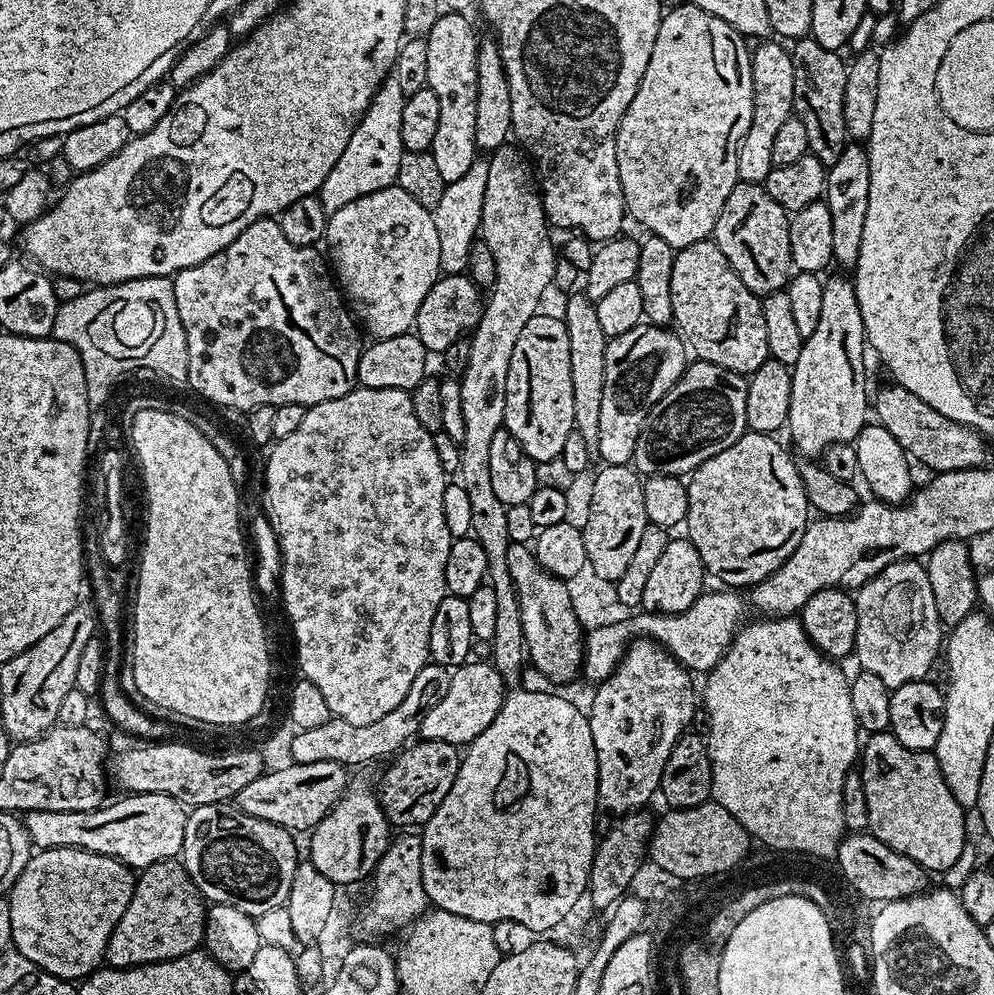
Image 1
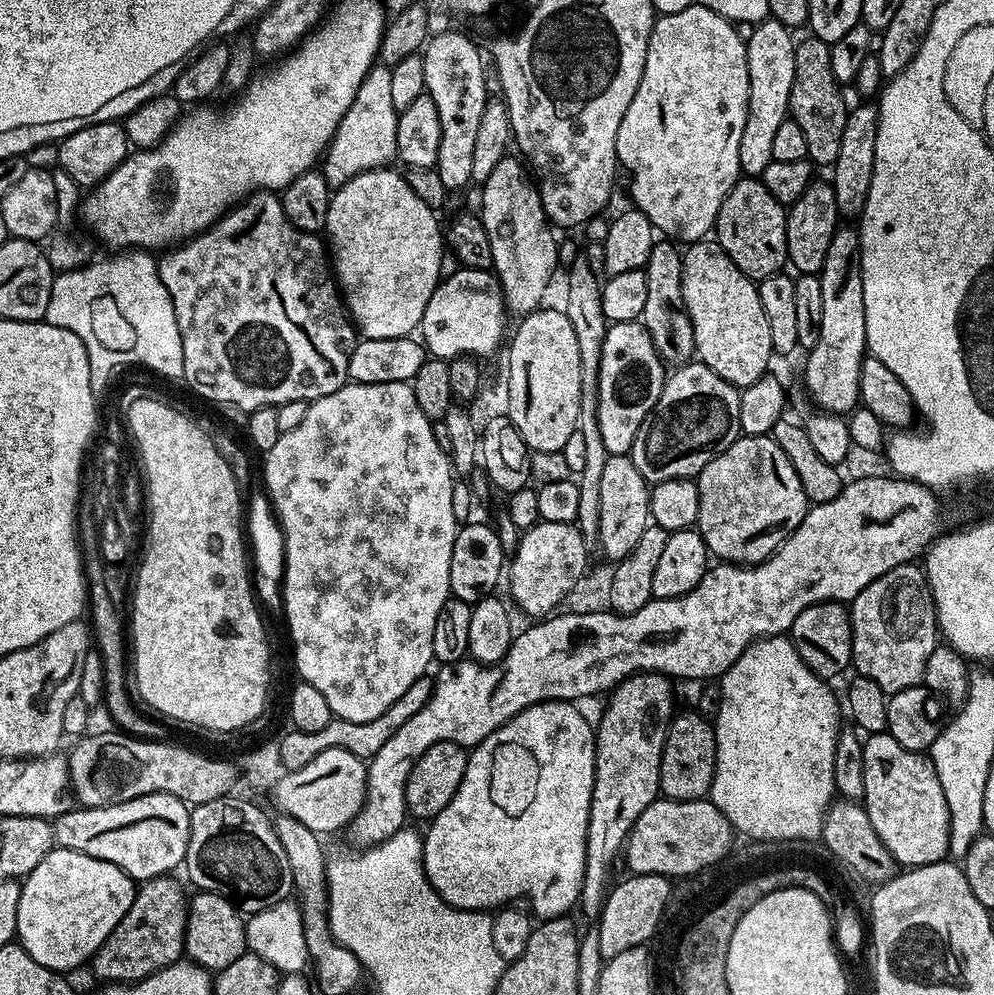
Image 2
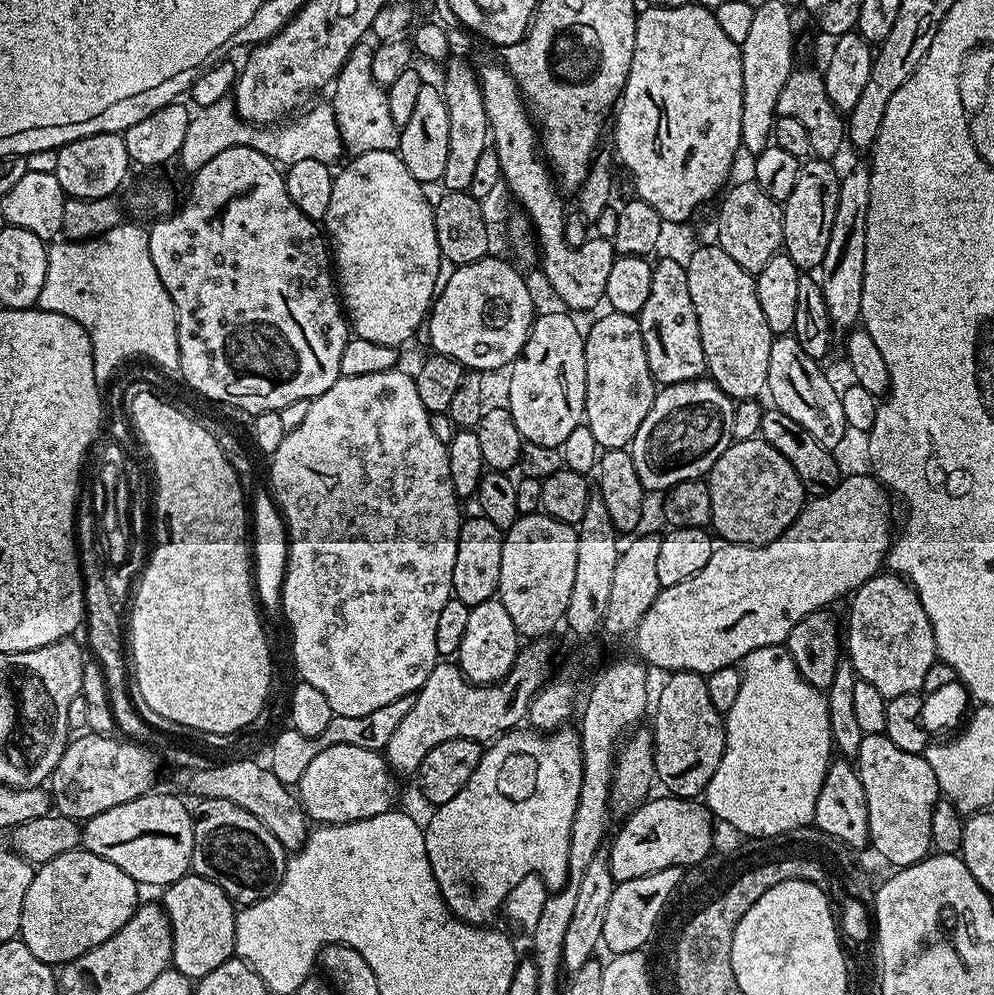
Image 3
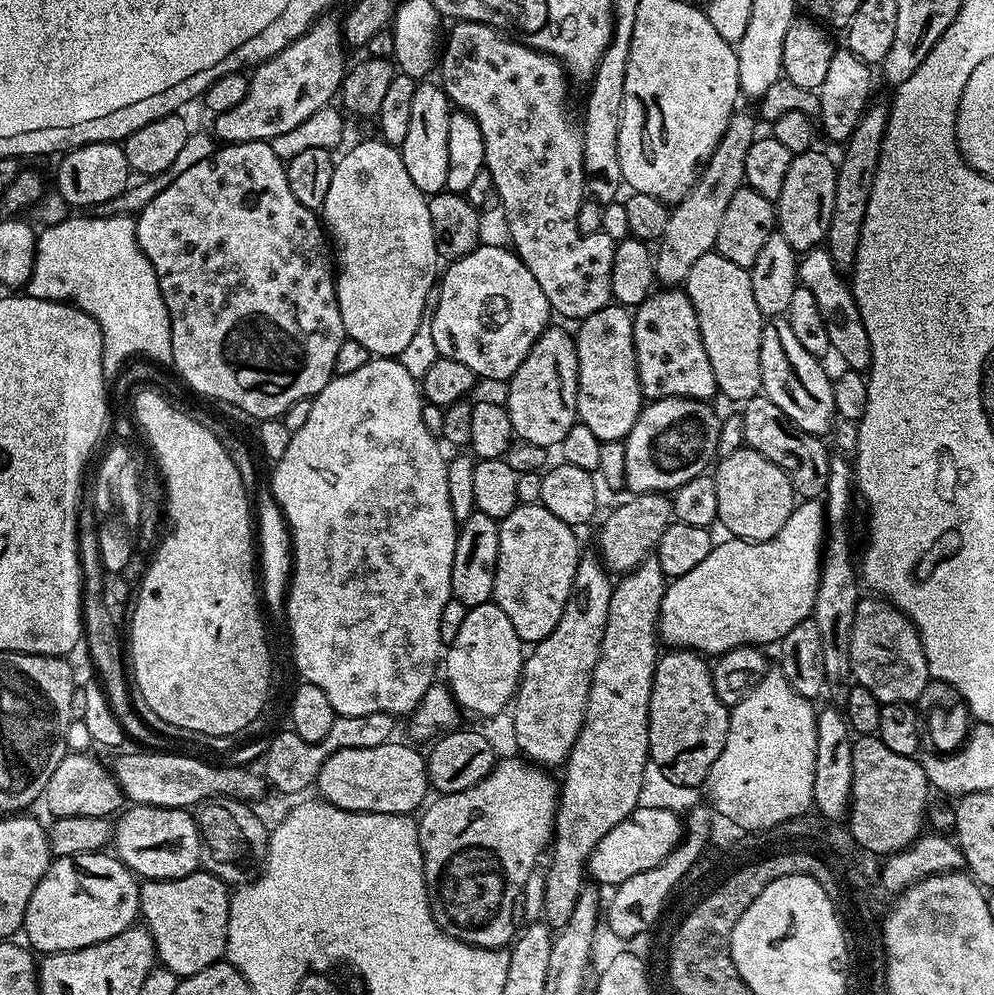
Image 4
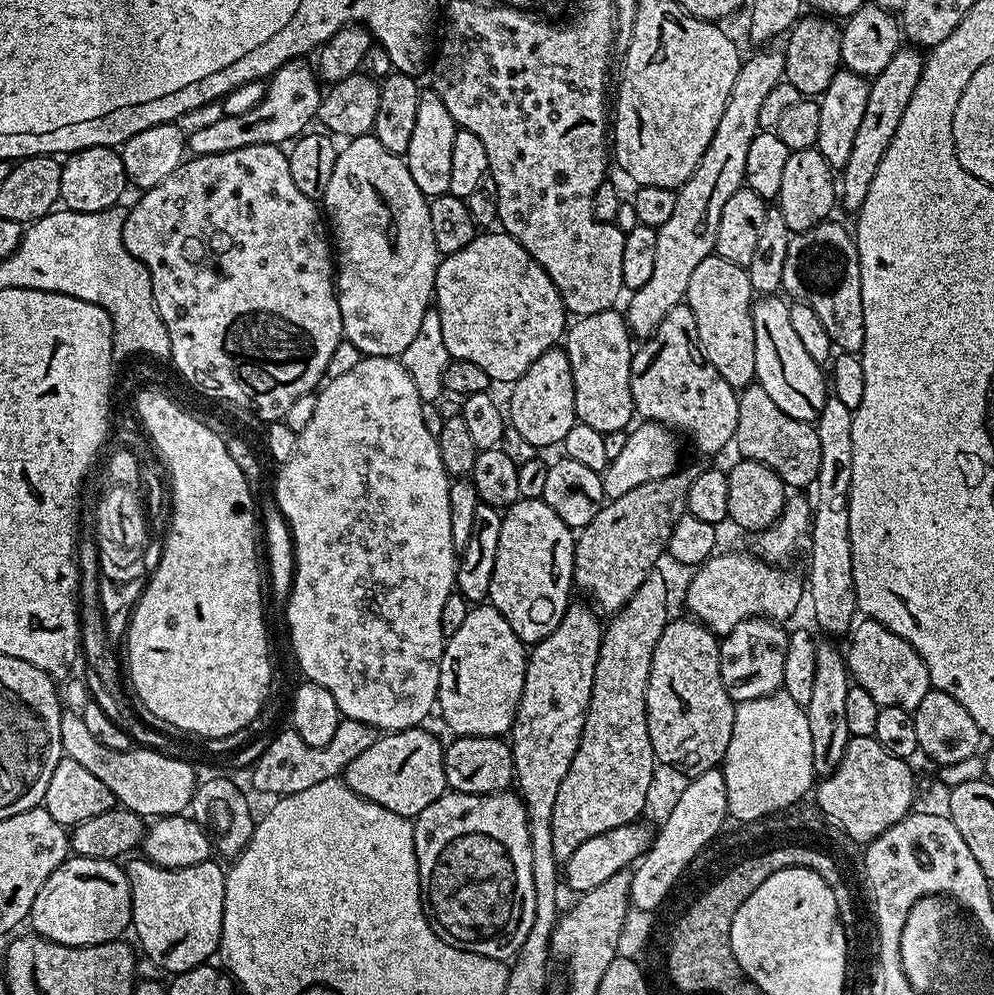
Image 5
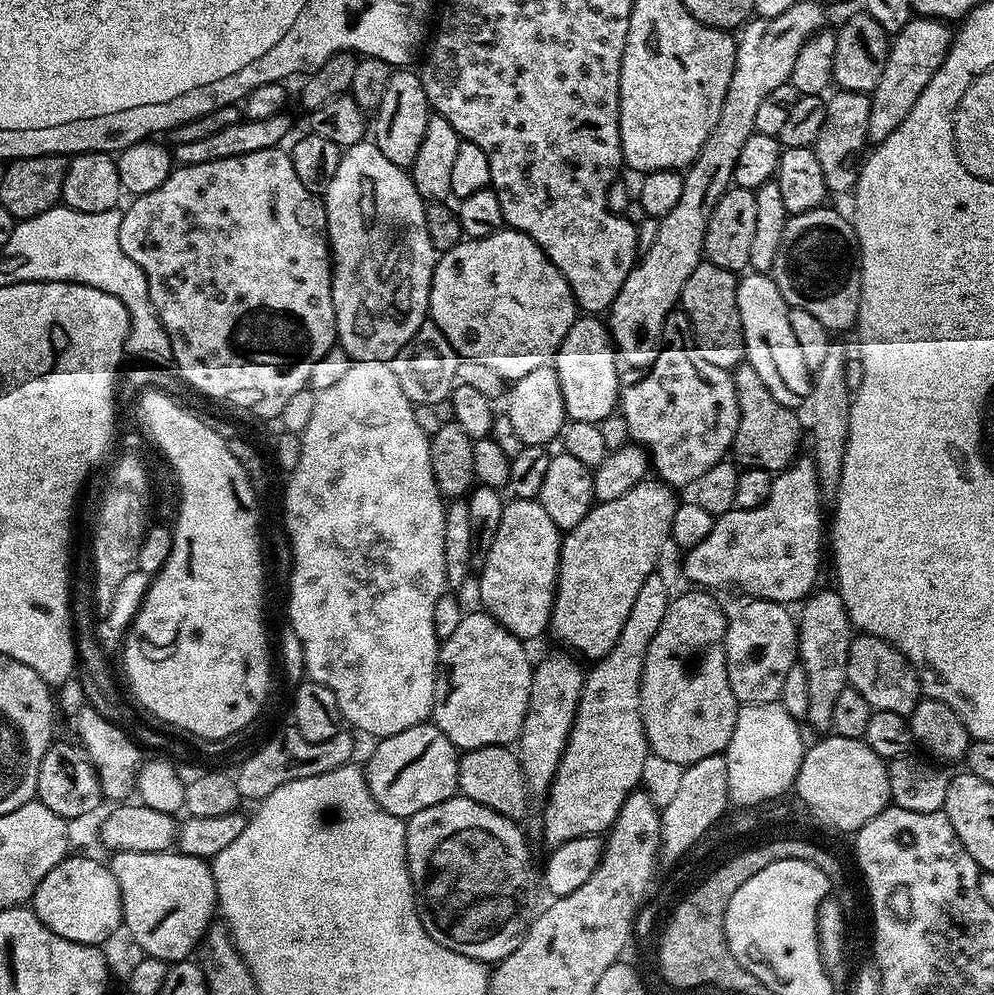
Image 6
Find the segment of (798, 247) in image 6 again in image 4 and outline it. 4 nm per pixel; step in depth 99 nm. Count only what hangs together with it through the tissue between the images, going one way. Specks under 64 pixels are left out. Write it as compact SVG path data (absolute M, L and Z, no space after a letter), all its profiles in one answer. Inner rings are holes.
M827 247L811 248L803 253L798 260L798 280L818 301L822 314L826 318L826 330L830 334L831 351L837 352L844 359L843 367L856 372L867 373L872 365L870 350L870 334L866 334L866 326L862 322L862 314L852 297L852 290L847 279L842 277L841 269L836 267L834 258L828 253Z

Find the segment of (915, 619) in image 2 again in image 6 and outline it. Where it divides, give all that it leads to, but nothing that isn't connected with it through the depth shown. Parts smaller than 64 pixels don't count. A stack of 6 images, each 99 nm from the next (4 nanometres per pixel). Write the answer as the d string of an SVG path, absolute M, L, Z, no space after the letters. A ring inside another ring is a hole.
M853 635L848 651L848 683L870 702L878 712L893 712L910 717L922 699L922 680L916 677L917 669L896 648L876 636Z

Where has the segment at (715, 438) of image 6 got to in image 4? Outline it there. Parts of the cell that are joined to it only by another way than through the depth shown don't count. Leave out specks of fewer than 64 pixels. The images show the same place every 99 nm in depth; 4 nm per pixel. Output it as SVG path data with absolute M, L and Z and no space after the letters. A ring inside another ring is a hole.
M664 286L653 291L652 295L647 296L641 304L635 305L632 325L634 326L634 346L636 347L636 365L640 375L640 389L644 391L649 401L671 396L711 401L712 395L714 397L717 395L714 370L710 366L710 358L702 342L696 311L683 287Z

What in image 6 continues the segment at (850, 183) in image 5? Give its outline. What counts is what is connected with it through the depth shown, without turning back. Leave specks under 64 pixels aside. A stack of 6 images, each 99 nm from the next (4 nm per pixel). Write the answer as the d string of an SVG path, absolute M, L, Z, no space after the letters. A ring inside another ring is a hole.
M916 16L909 20L906 26L902 26L900 32L891 37L886 67L882 69L882 78L870 94L872 101L870 102L868 139L873 145L881 144L883 140L890 138L890 134L894 134L894 130L898 130L902 118L906 118L906 114L910 114L914 110L914 102L918 102L918 94L922 94L922 90L926 90L926 82L930 82L930 78L934 78L934 74L938 74L938 66L942 66L952 45L954 32L953 29L948 28L951 27L945 21L932 20L929 16Z

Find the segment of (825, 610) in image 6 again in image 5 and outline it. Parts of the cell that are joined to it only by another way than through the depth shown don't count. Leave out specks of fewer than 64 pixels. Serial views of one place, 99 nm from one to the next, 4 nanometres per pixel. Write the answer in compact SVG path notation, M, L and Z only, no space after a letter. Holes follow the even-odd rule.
M821 643L816 649L813 690L806 705L812 743L812 770L817 777L831 776L844 757L850 739L846 726L846 694L849 687L850 673L845 653L835 652L830 645Z

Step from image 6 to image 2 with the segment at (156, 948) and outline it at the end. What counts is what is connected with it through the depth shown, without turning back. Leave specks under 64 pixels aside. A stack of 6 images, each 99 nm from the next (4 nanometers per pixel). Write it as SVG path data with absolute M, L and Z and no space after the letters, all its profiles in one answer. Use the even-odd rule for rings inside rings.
M197 891L188 902L188 921L184 935L184 950L187 959L193 964L200 964L209 973L220 972L230 962L238 962L248 951L246 920L222 894L217 892Z

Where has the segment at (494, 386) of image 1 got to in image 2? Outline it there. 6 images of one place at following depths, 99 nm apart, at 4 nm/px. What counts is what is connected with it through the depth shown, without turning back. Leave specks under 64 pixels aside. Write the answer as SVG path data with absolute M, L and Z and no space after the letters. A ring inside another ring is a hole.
M509 154L498 162L498 166L494 166L490 178L486 178L479 189L478 215L486 226L486 234L490 234L492 268L504 292L504 307L509 313L527 314L535 312L545 303L544 295L548 292L552 271L558 268L558 236L552 233L553 225L544 213L539 187L534 183L529 169L519 162L515 155Z

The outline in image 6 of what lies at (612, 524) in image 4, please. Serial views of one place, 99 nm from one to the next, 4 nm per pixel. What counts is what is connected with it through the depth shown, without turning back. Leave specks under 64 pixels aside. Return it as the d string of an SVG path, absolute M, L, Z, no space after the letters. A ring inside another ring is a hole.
M645 478L638 482L638 486L626 490L626 494L621 494L620 497L613 498L610 502L597 503L586 514L586 518L582 518L582 522L578 522L578 526L567 529L563 533L560 542L560 565L558 566L558 574L556 575L556 597L554 598L554 606L552 607L550 636L553 636L558 643L565 644L568 648L573 648L573 650L568 650L575 653L577 657L585 656L588 662L601 660L614 646L618 634L622 634L622 626L626 626L626 618L630 618L630 609L634 606L634 598L638 598L638 590L642 587L642 582L646 582L646 578L650 578L650 574L657 571L658 565L656 563L659 562L660 555L664 552L664 547L669 547L672 534L671 518L678 503L678 497L676 496L677 493L674 489L664 483L663 480L659 478Z

